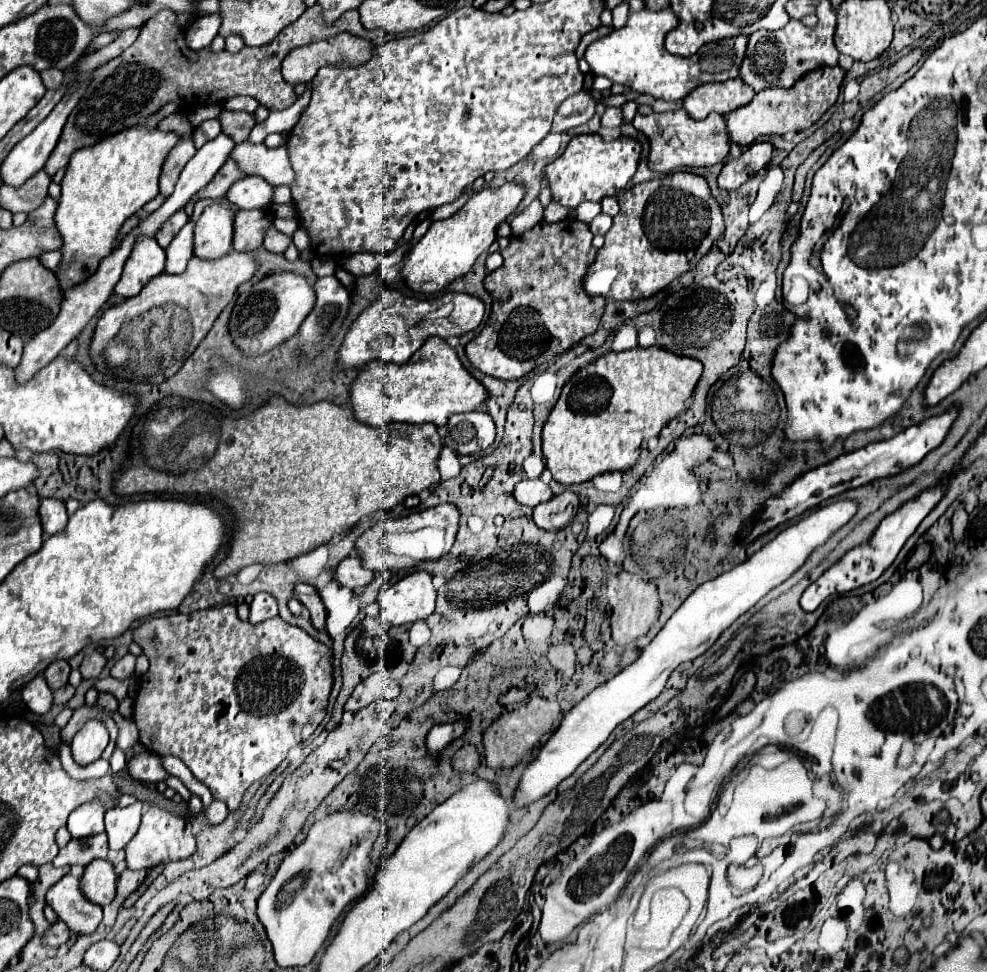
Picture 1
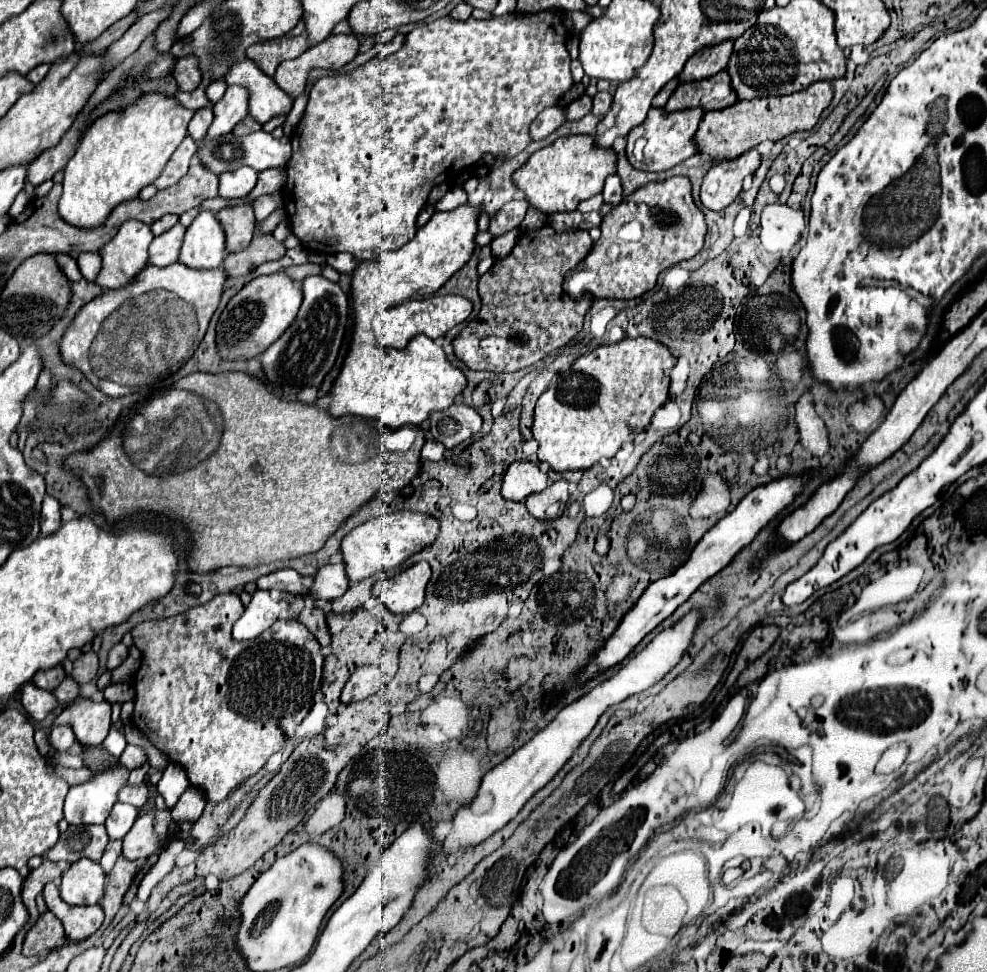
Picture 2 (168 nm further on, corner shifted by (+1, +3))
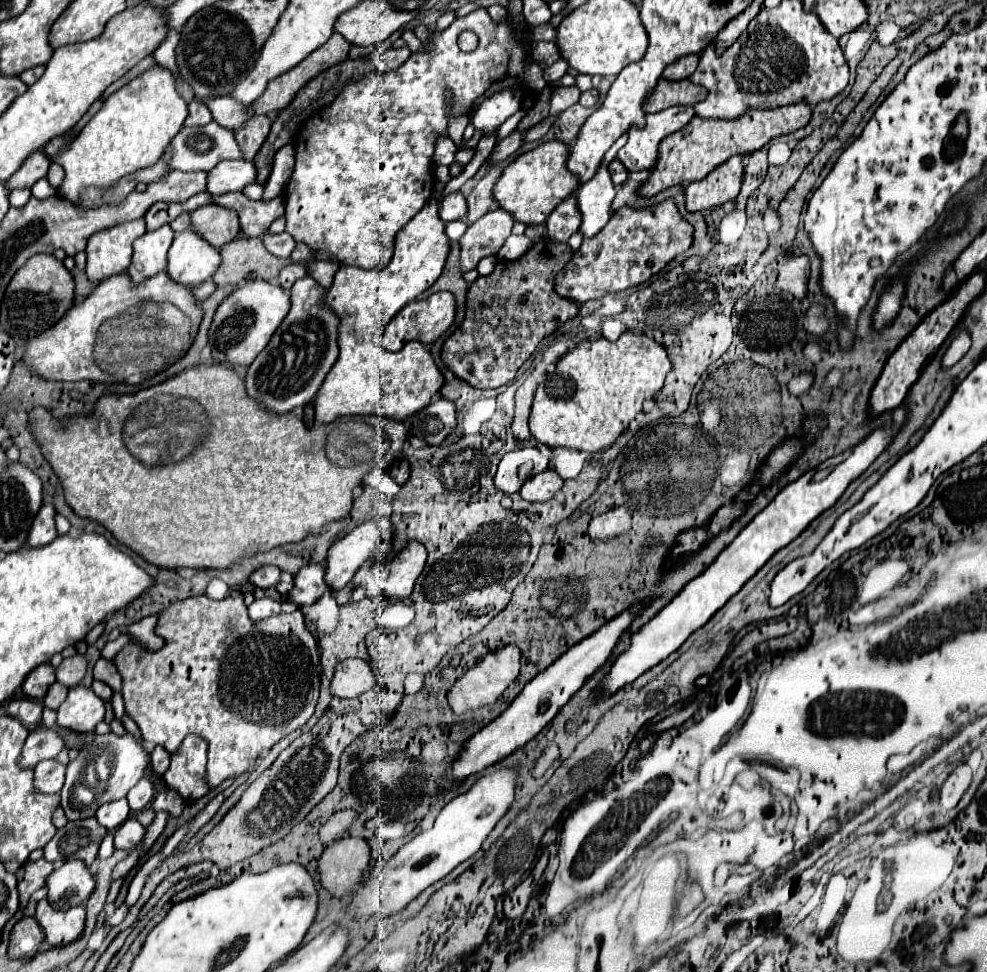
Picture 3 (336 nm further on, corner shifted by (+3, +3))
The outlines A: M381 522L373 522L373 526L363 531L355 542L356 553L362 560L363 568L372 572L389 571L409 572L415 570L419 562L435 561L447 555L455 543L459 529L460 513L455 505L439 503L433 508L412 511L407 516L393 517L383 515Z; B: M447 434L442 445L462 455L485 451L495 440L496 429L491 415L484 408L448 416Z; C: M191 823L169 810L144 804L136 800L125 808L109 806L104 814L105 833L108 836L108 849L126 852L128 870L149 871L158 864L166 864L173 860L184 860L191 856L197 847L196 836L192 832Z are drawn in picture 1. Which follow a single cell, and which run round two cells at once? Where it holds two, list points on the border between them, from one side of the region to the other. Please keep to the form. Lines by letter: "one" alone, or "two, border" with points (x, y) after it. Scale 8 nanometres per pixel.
A: one
B: one
C: two, border (145, 805), (136, 832), (127, 842), (125, 848)

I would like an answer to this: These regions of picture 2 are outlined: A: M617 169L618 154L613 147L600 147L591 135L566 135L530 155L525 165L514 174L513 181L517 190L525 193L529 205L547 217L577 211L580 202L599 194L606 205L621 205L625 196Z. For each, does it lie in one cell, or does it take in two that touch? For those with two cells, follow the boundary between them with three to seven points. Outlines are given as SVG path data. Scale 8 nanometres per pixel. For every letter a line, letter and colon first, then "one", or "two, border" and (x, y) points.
A: two, border (616, 174), (611, 175), (604, 182), (601, 194)

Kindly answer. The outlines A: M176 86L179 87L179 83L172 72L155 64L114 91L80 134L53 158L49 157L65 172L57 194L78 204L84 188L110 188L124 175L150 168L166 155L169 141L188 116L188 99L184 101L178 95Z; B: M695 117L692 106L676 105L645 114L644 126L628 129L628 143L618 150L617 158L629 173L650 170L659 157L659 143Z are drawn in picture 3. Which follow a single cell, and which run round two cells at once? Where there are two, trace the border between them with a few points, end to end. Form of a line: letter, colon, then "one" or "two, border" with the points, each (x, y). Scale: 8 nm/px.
A: one
B: one

